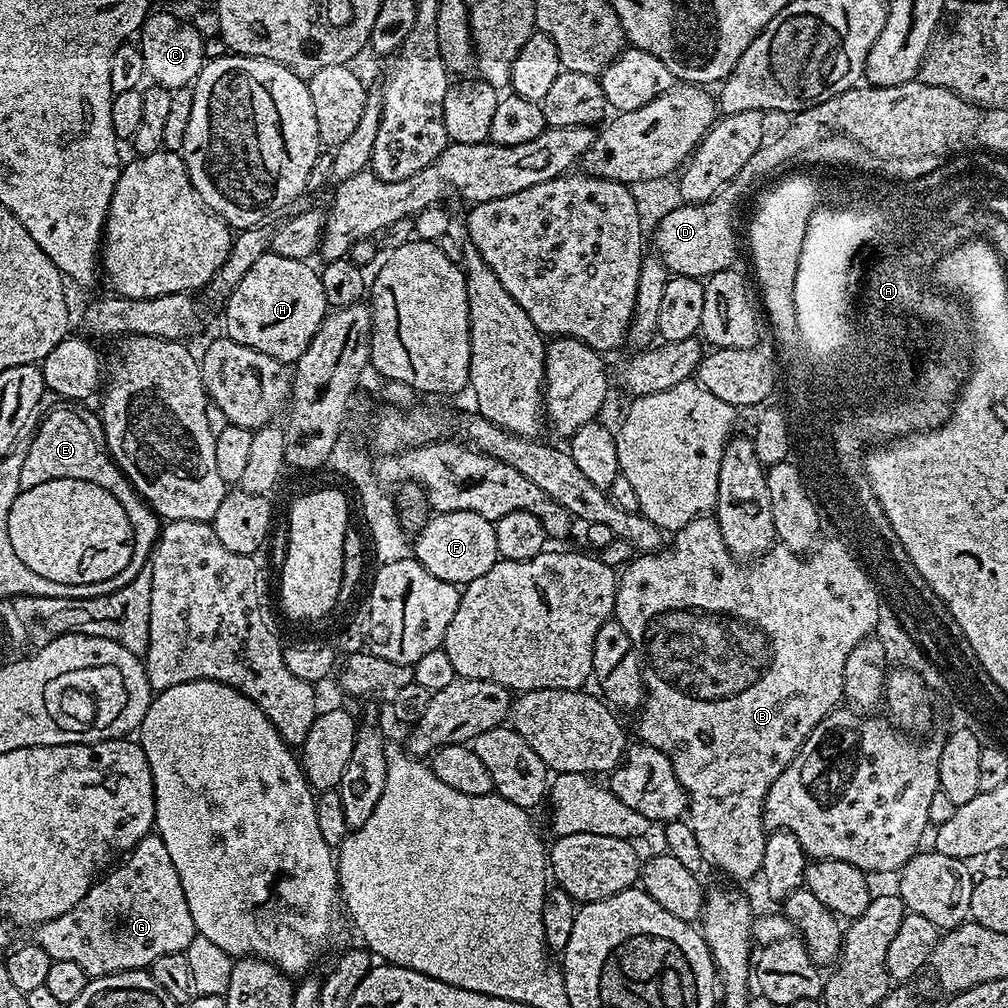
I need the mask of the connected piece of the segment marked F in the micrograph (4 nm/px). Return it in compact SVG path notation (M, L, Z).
M470 510L429 515L419 532L415 533L414 540L416 561L426 570L430 570L434 578L442 578L442 582L457 586L474 582L474 578L482 578L482 574L486 574L486 570L490 570L490 566L494 566L501 559L495 523Z

